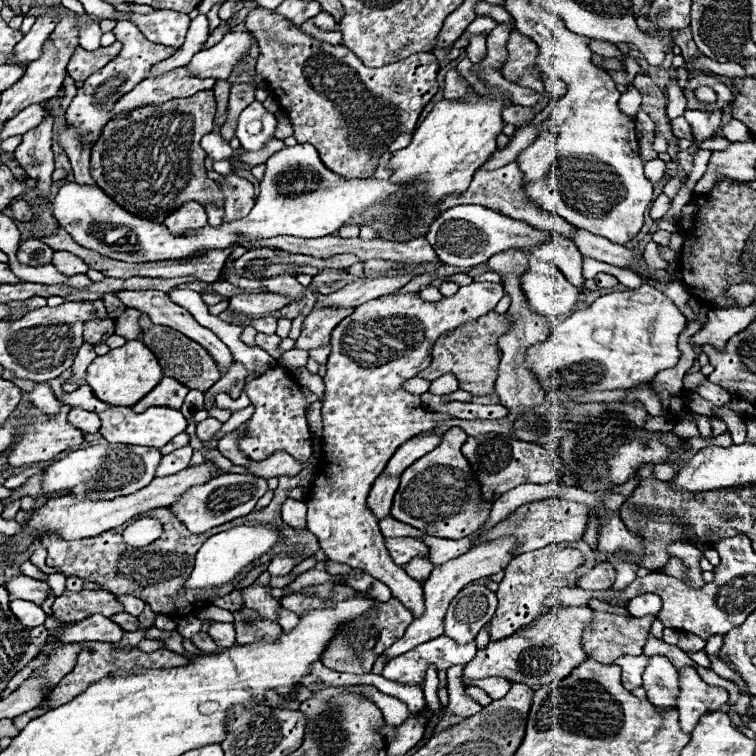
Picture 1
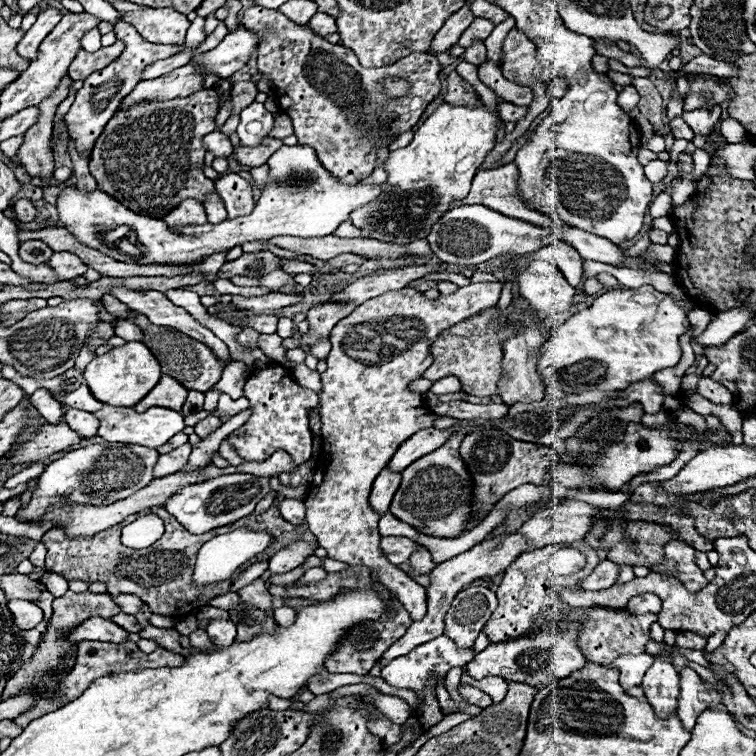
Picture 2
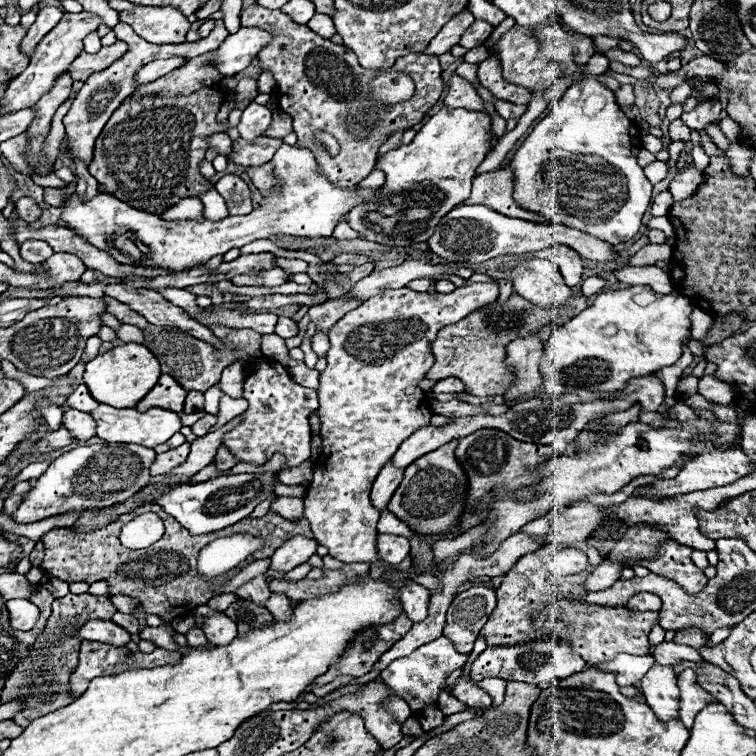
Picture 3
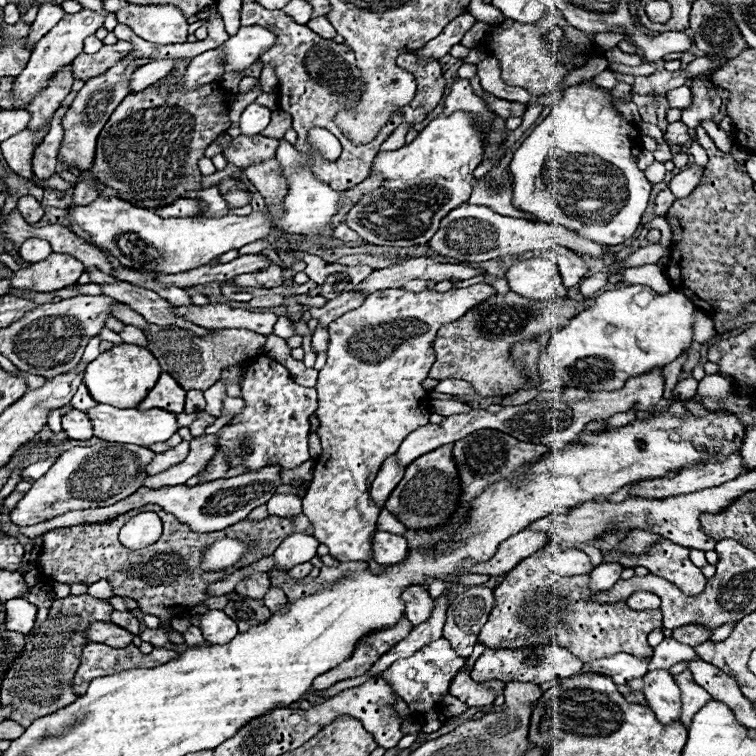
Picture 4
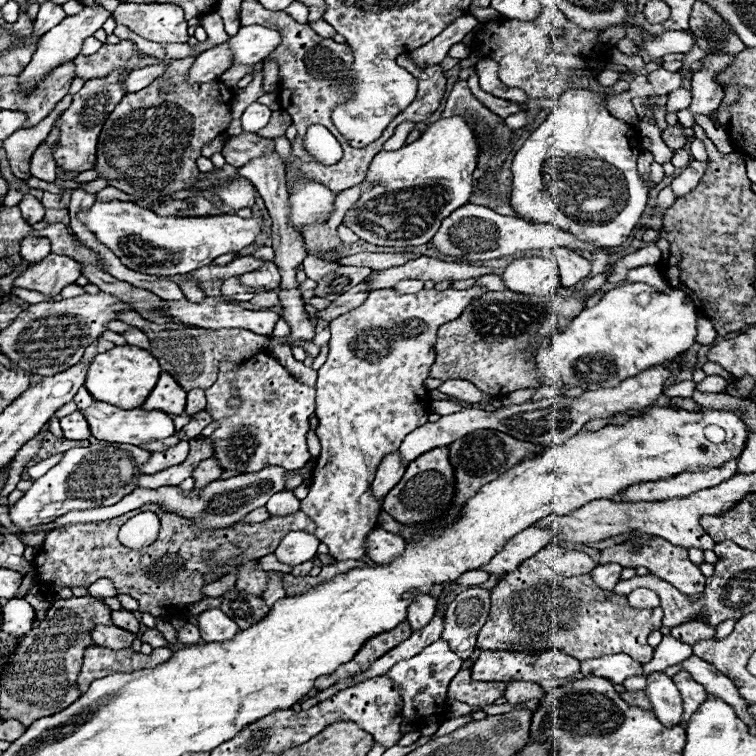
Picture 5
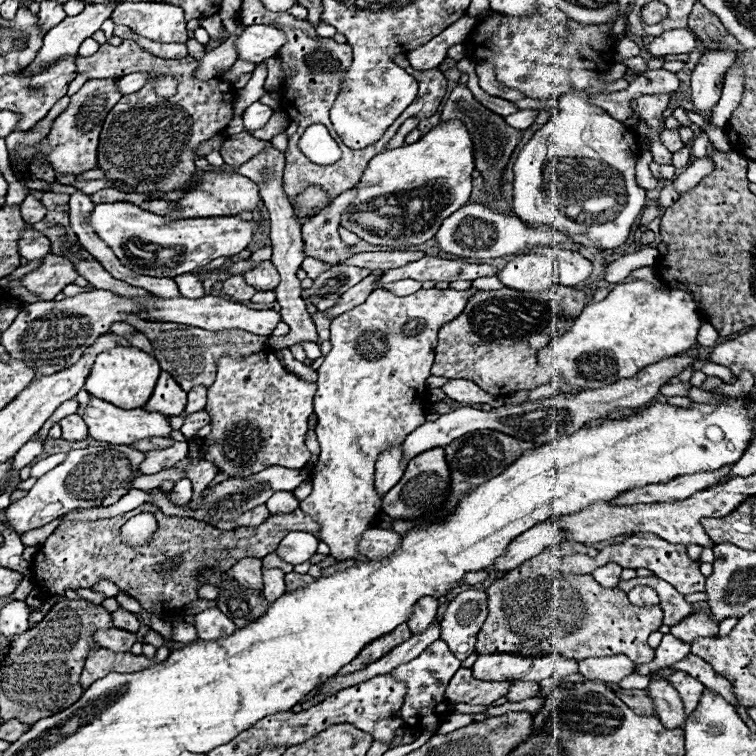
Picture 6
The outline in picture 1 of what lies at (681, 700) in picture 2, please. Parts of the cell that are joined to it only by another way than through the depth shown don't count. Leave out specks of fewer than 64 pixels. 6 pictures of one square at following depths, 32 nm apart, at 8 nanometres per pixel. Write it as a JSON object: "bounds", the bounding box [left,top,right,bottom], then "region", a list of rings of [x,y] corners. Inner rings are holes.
{"bounds":[676,666,728,734],"region":[[[692,666],[680,668],[678,676],[680,692],[676,698],[676,708],[680,712],[680,728],[686,734],[692,734],[704,714],[714,712],[728,702],[728,690],[706,684]]]}

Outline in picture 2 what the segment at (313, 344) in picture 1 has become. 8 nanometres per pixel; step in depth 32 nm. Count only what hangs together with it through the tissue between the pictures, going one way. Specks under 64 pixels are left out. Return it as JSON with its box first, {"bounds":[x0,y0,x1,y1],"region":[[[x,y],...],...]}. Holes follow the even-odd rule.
{"bounds":[300,304,356,348],"region":[[[326,304],[326,306],[314,306],[308,314],[308,330],[302,334],[300,338],[300,348],[304,346],[314,346],[318,340],[328,338],[332,326],[336,326],[336,322],[340,322],[340,318],[348,316],[356,306],[354,304]]]}

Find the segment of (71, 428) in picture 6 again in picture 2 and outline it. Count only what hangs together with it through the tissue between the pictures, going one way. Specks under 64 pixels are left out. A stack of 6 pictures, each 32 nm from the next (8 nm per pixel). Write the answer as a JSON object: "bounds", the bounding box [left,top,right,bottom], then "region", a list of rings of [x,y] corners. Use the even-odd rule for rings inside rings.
{"bounds":[66,408,100,438],"region":[[[70,408],[66,412],[66,422],[72,430],[76,430],[82,438],[88,438],[88,436],[96,436],[96,430],[100,426],[100,422],[96,420],[96,416],[92,412],[84,412],[84,410],[76,410],[76,408]]]}

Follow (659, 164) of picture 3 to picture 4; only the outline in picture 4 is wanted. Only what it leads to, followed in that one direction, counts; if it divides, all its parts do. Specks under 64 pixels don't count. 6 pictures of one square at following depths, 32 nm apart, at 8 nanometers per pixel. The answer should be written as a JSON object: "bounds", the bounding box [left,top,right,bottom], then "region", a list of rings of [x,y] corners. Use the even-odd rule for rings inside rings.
{"bounds":[645,161,666,184],"region":[[[654,161],[645,171],[645,176],[652,184],[656,184],[665,178],[666,173],[665,165]]]}

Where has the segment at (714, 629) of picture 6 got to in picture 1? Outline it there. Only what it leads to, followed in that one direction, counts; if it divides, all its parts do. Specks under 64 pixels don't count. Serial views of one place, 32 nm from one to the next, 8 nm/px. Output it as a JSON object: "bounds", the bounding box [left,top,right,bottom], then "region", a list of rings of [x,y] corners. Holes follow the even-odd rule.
{"bounds":[678,632,706,654],"region":[[[684,632],[684,634],[680,634],[678,646],[680,646],[684,652],[690,652],[690,654],[694,654],[694,652],[698,652],[698,650],[704,650],[704,646],[706,646],[706,640],[702,640],[702,638],[696,638],[696,636],[692,636],[692,634]]]}

